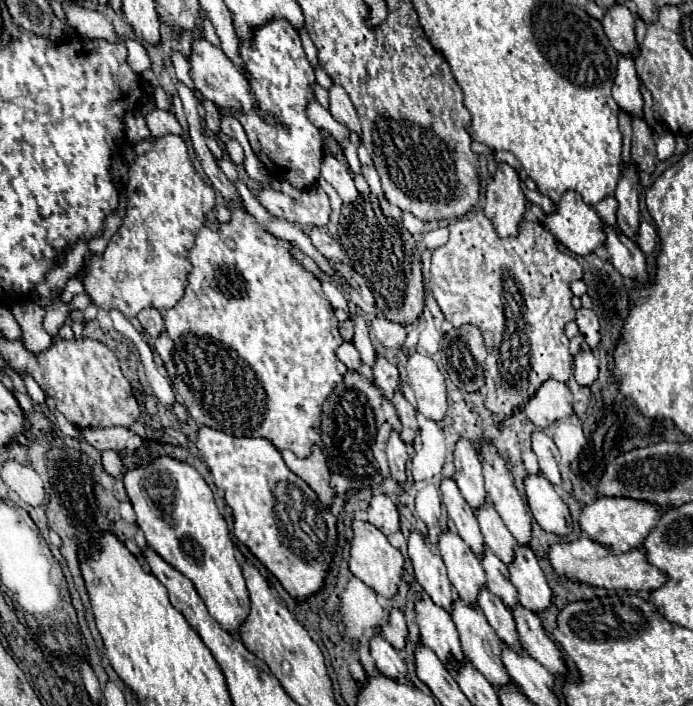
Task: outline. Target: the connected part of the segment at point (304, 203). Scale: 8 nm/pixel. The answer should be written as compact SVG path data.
M314 184L314 188L306 188L302 198L294 200L276 190L260 190L256 194L258 202L276 218L284 218L296 224L310 224L310 226L326 226L330 216L330 198L328 194Z

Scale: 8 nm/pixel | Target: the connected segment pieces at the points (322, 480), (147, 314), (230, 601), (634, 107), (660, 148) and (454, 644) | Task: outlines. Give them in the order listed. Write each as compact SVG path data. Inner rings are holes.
M314 446L312 454L308 458L296 458L294 452L282 450L282 458L284 458L286 466L318 494L320 502L330 508L330 504L334 500L334 490L330 488L330 470L328 470L324 452L318 446Z
M146 308L146 310L142 310L136 318L140 320L146 336L156 338L156 336L162 332L162 326L164 326L164 324L162 324L162 316L160 316L160 312L158 312L156 308Z
M160 456L148 466L128 470L124 486L148 546L172 568L192 580L210 616L234 638L240 638L238 624L250 614L250 598L242 568L234 556L234 542L228 526L204 478L186 462Z
M620 56L618 60L618 72L616 72L616 80L612 86L612 98L614 102L630 116L634 118L642 118L642 94L640 94L640 80L638 74L634 70L634 60Z
M668 133L656 138L656 155L660 161L669 159L675 153L675 136Z
M428 594L416 598L416 622L420 626L420 638L454 676L458 672L458 660L466 660L456 626L446 610L436 606Z

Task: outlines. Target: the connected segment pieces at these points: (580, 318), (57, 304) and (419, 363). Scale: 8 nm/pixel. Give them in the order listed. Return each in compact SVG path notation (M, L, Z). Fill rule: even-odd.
M580 308L576 312L576 324L580 326L580 334L584 336L586 344L594 350L600 344L600 324L598 324L596 314L592 310Z
M60 298L54 300L54 304L50 304L46 308L46 316L42 320L42 326L44 330L50 334L50 336L58 336L58 330L60 326L66 322L66 312L70 312L74 306L72 304L64 304L60 302Z
M412 354L406 374L418 400L418 412L424 418L440 422L446 416L446 384L436 362L422 354Z

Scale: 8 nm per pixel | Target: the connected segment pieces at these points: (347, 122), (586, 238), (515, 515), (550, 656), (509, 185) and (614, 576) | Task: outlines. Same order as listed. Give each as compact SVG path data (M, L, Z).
M334 84L330 90L330 114L340 122L344 124L350 132L356 132L358 136L362 136L362 130L360 130L360 118L346 94L344 88L340 88L338 84Z
M572 190L564 192L556 204L556 212L546 216L544 226L578 256L586 256L606 244L606 228L598 212L584 204L582 196Z
M482 442L482 466L486 492L494 504L494 510L500 514L516 542L520 546L528 546L532 540L532 518L528 516L528 508L514 486L506 460L490 442Z
M520 604L512 608L512 614L514 614L514 620L516 620L516 628L518 628L522 648L534 660L538 660L550 674L566 676L568 668L566 668L564 660L562 660L562 654L556 648L556 644L546 636L538 614L526 610Z
M500 164L492 182L486 186L484 206L484 214L492 220L500 238L518 234L518 224L526 210L526 198L524 192L520 198L520 192L518 172L508 164Z
M582 536L580 540L566 542L566 544L554 544L548 556L550 556L554 570L560 576L566 576L570 580L590 584L590 586L602 586L602 588L612 588L612 590L622 588L630 592L640 592L640 590L656 590L668 580L668 576L660 568L654 568L646 560L644 550L632 548L622 554L612 554L610 548L606 548L606 544L598 544L590 540L588 536Z

